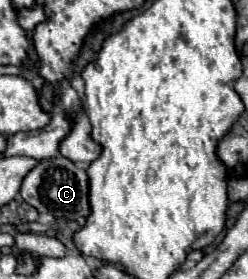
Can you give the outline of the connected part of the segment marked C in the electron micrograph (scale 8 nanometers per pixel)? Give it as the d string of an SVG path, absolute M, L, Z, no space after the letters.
M54 156L48 160L40 160L36 168L28 172L28 176L22 182L20 190L26 204L34 206L38 212L48 212L56 220L66 222L80 222L88 218L90 214L90 202L88 202L88 176L86 170L80 170L74 166L72 160L64 156Z

